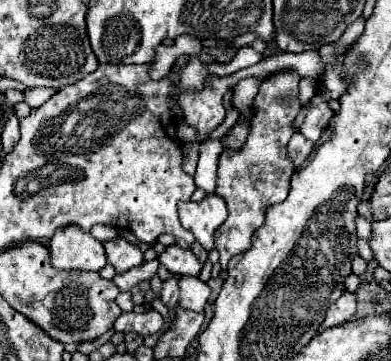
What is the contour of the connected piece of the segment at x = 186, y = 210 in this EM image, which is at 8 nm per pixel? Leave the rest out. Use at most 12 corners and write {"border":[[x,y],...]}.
{"border":[[209,194],[201,202],[179,202],[183,228],[205,250],[227,218],[225,200]]}

